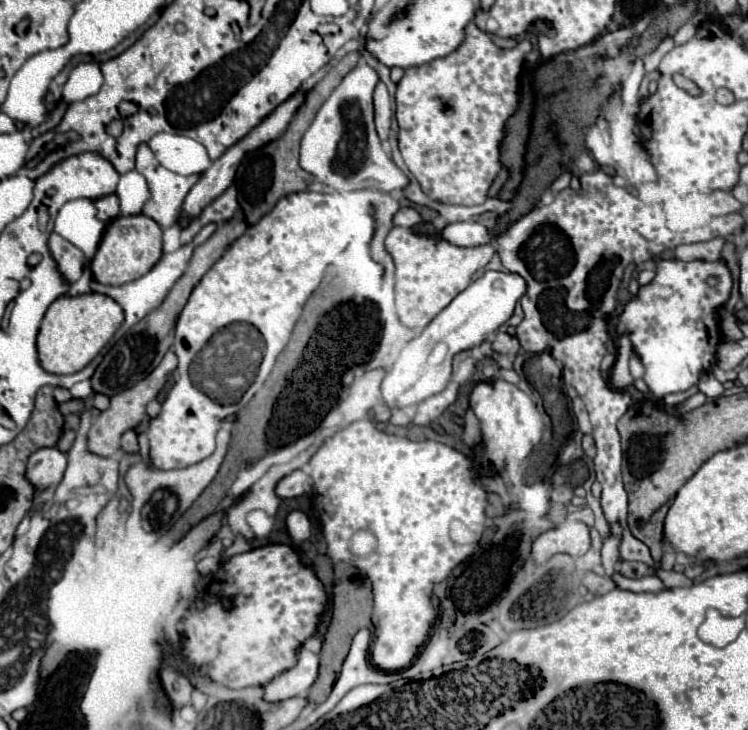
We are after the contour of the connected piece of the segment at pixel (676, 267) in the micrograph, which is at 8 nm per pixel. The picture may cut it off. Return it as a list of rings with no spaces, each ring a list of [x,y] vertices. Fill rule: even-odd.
[[[660,261],[656,265],[656,277],[650,285],[640,287],[638,295],[632,297],[626,307],[624,313],[620,315],[620,331],[628,333],[634,351],[640,355],[646,373],[644,373],[644,381],[650,389],[650,393],[656,399],[662,399],[668,393],[676,393],[676,391],[688,391],[692,385],[698,383],[700,375],[704,371],[710,371],[716,365],[716,347],[720,345],[720,327],[718,327],[718,307],[722,303],[728,301],[732,289],[732,277],[728,267],[722,261],[716,263],[706,263],[706,261]],[[710,277],[716,277],[718,283],[716,285],[708,285],[706,281]]]

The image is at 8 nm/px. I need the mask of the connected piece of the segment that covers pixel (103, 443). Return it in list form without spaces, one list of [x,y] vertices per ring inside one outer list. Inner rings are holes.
[[[170,349],[170,351],[164,355],[162,363],[160,363],[146,379],[142,379],[142,383],[138,383],[136,387],[130,387],[130,391],[122,391],[122,395],[114,395],[114,397],[110,399],[110,407],[98,415],[98,419],[94,421],[94,425],[92,425],[90,433],[88,433],[88,449],[94,451],[96,455],[102,455],[102,457],[114,457],[114,455],[118,455],[122,433],[128,431],[128,429],[134,429],[134,427],[144,419],[146,405],[148,405],[152,399],[158,397],[158,393],[160,393],[162,387],[166,385],[168,375],[176,371],[176,365],[178,365],[176,355],[174,355],[174,351]]]

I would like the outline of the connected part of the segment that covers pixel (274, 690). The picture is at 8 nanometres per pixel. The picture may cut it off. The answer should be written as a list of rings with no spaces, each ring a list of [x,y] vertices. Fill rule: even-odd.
[[[304,647],[298,649],[298,661],[294,667],[286,669],[284,673],[276,675],[272,681],[268,681],[264,689],[264,701],[278,703],[296,695],[308,693],[312,683],[316,681],[319,669],[319,653],[308,651]]]

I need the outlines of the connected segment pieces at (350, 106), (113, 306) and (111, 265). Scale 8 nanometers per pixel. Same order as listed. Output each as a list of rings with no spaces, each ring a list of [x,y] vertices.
[[[358,63],[324,101],[300,143],[300,167],[336,191],[376,189],[392,193],[408,187],[408,175],[394,165],[380,145],[374,129],[372,93],[378,75],[366,63]]]
[[[84,293],[74,297],[58,297],[46,311],[38,333],[40,363],[50,373],[76,373],[84,369],[100,349],[112,339],[116,329],[124,321],[122,307],[108,295]]]
[[[144,213],[116,217],[106,227],[106,235],[98,245],[94,259],[90,261],[90,271],[94,273],[94,279],[104,285],[122,285],[146,275],[160,261],[160,257],[162,257],[162,229],[154,219],[146,217]]]

